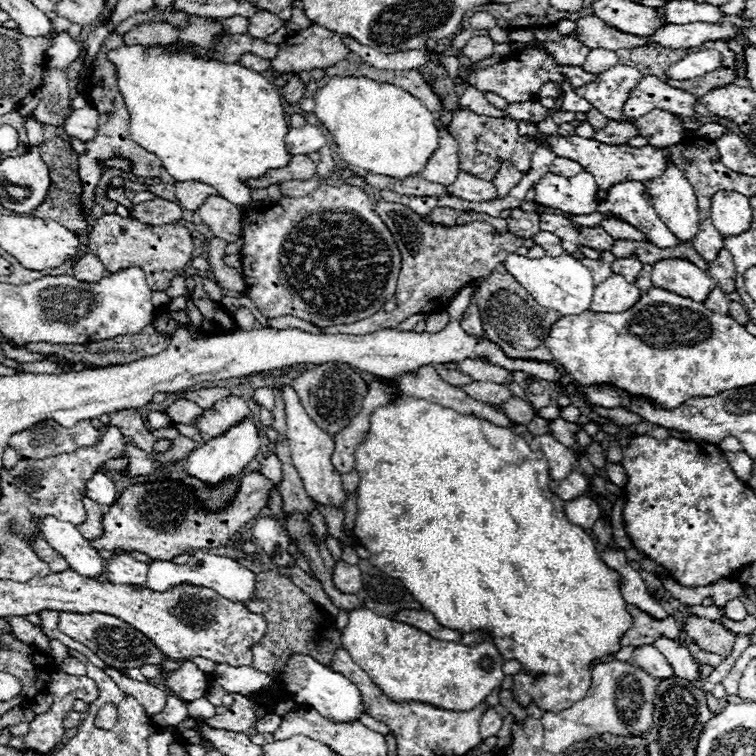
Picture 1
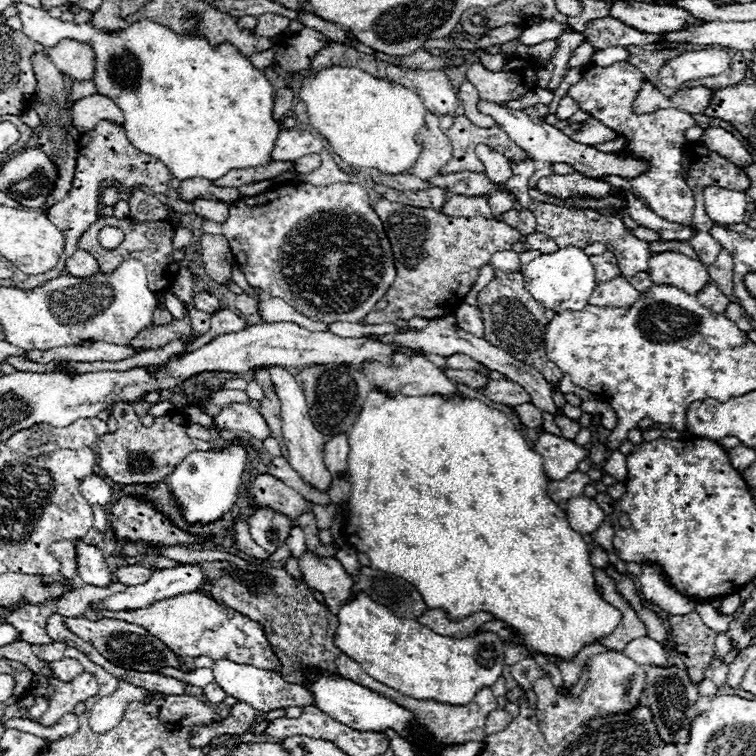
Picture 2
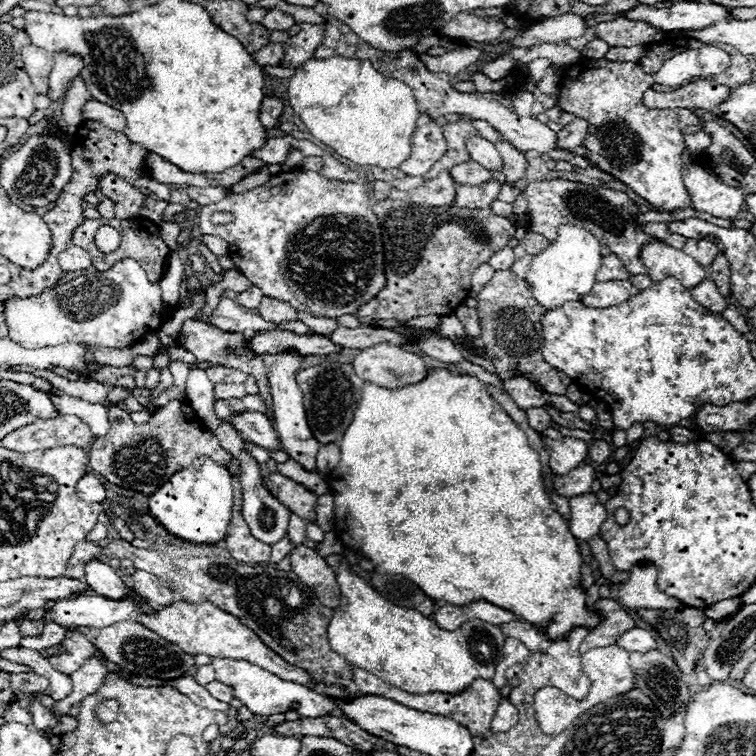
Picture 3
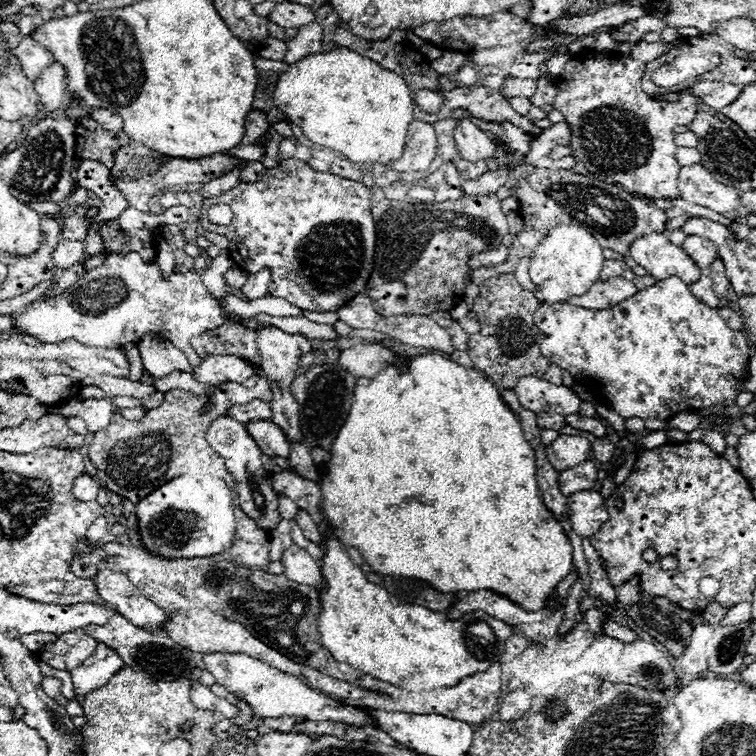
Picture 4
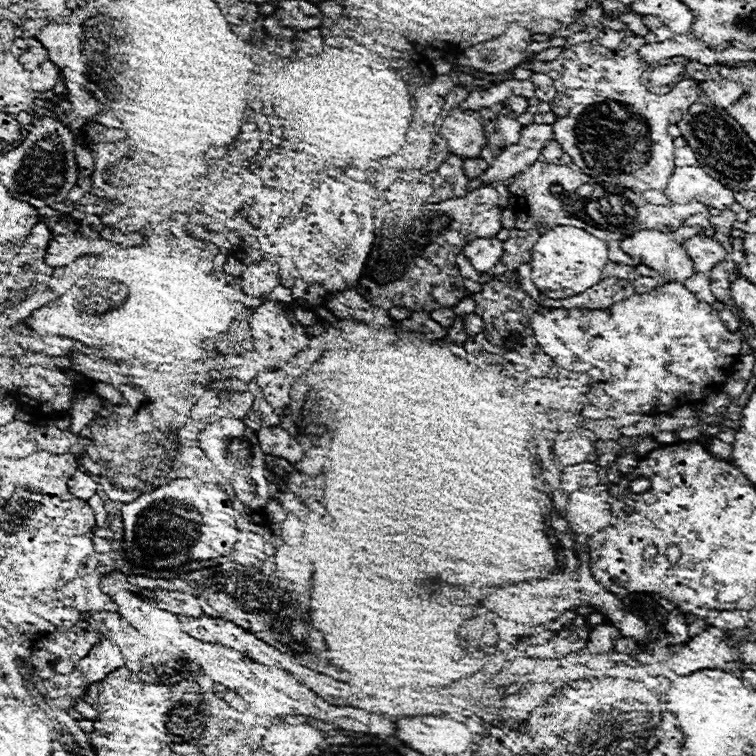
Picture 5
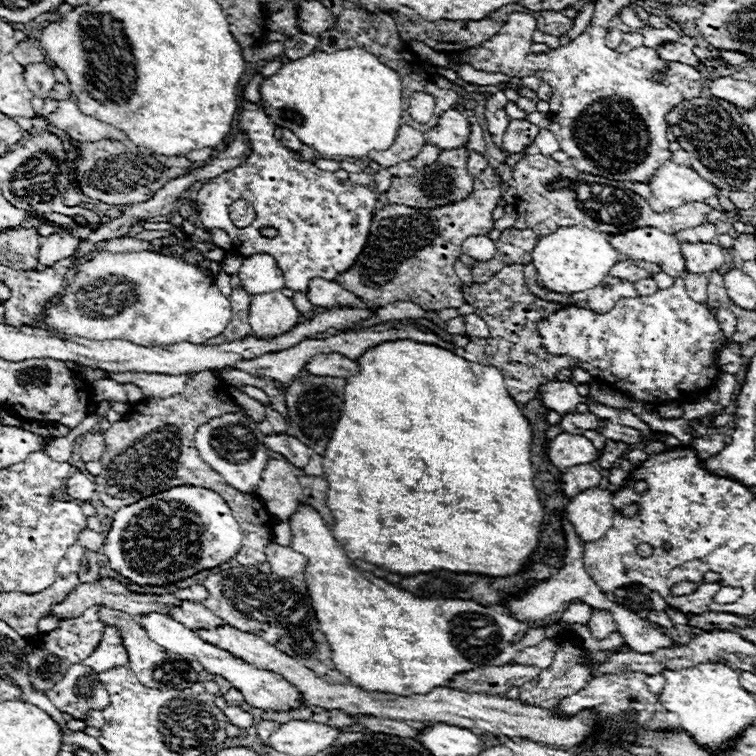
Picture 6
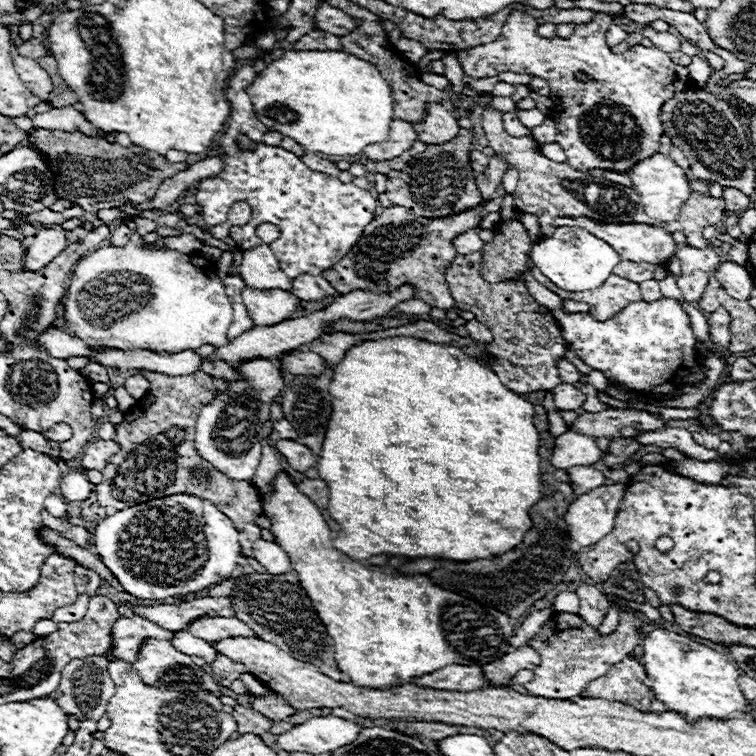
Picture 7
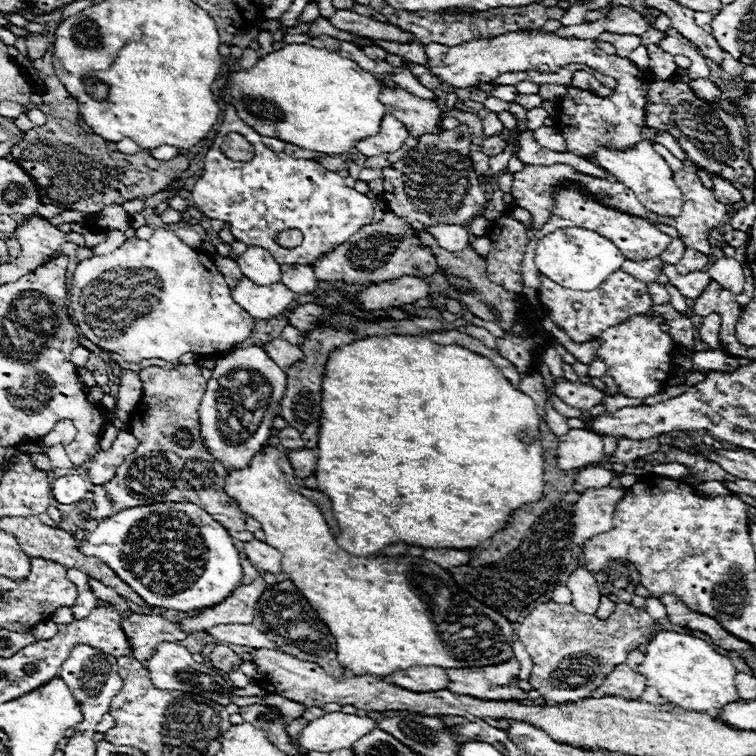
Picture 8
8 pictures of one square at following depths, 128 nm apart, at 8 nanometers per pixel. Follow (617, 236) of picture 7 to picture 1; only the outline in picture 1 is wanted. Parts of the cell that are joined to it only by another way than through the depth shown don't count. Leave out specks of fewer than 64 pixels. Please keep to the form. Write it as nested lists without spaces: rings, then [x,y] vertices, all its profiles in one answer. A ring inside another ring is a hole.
[[[664,258],[654,262],[652,284],[658,288],[668,288],[680,296],[688,296],[696,302],[704,302],[708,290],[716,286],[704,270],[682,258]]]

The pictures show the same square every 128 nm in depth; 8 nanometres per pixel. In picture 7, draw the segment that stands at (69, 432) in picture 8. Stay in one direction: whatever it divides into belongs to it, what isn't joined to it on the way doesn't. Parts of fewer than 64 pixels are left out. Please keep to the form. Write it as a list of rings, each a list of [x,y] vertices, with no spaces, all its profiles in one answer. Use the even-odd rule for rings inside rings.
[[[56,424],[56,426],[52,426],[48,432],[44,432],[44,436],[46,436],[46,440],[50,440],[50,442],[62,444],[64,440],[70,440],[70,438],[72,438],[72,428],[68,428],[68,424]]]

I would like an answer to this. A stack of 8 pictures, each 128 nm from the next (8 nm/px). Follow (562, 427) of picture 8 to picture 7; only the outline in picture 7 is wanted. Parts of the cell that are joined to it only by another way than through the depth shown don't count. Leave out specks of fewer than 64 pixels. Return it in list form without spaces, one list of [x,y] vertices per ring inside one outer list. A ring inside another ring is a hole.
[[[548,392],[546,398],[544,398],[544,408],[548,412],[548,430],[552,436],[560,436],[562,432],[568,430],[568,424],[562,420],[560,416],[560,410],[554,408],[554,402],[552,402],[552,394]]]

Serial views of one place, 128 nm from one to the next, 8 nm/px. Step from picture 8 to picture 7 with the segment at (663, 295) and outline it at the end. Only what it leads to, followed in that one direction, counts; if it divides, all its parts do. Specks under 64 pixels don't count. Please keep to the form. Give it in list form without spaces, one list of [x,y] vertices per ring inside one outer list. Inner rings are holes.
[[[646,280],[646,282],[642,282],[642,284],[640,284],[640,290],[642,290],[642,298],[648,300],[648,302],[662,298],[662,292],[660,292],[660,286],[658,286],[656,280]]]

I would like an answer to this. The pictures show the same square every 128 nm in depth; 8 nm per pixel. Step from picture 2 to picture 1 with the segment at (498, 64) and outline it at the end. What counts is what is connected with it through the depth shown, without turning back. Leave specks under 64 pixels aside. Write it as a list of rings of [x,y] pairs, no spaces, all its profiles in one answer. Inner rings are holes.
[[[474,36],[472,40],[466,42],[466,46],[462,48],[462,52],[472,62],[478,62],[478,60],[484,60],[484,58],[492,56],[492,48],[494,48],[494,42],[488,36]]]

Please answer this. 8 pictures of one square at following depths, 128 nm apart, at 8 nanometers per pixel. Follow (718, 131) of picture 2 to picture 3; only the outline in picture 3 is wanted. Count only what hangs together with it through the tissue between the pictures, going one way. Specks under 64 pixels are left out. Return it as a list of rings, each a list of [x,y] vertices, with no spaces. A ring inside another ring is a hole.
[[[696,132],[696,134],[684,134],[684,144],[688,150],[704,150],[710,142],[710,136],[706,132]]]

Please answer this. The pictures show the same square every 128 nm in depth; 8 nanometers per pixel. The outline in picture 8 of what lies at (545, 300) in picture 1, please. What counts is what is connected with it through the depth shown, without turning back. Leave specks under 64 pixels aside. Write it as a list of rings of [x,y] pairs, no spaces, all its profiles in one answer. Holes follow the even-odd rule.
[[[438,224],[438,226],[428,226],[426,228],[428,234],[432,234],[432,238],[436,240],[436,244],[444,250],[456,252],[460,248],[470,246],[472,234],[468,232],[466,226],[456,226],[456,224]],[[558,228],[552,234],[546,234],[536,248],[536,266],[538,270],[554,280],[556,284],[572,290],[594,290],[598,288],[612,272],[620,270],[626,260],[624,254],[604,236],[586,230],[586,228]]]

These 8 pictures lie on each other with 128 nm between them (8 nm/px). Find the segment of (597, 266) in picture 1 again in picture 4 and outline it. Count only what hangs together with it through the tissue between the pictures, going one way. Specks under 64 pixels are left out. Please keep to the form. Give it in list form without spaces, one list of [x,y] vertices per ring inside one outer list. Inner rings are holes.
[[[606,260],[604,262],[604,268],[600,272],[600,280],[606,280],[610,276],[620,276],[620,278],[626,278],[626,280],[634,280],[636,278],[632,274],[632,270],[624,262],[618,262],[618,260]]]

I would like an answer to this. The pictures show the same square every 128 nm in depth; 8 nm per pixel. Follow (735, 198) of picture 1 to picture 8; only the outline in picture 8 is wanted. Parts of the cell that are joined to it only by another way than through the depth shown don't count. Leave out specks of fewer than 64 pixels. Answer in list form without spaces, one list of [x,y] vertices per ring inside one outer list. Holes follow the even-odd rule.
[[[642,140],[628,150],[610,150],[606,146],[600,146],[596,150],[594,162],[598,166],[606,168],[622,184],[628,184],[628,188],[632,188],[636,192],[636,198],[640,200],[640,204],[644,204],[648,210],[652,210],[660,216],[672,216],[672,218],[680,214],[682,192],[680,192],[680,188],[676,188],[676,184],[672,180],[672,170],[668,168],[666,160],[652,150],[652,144],[648,140]]]

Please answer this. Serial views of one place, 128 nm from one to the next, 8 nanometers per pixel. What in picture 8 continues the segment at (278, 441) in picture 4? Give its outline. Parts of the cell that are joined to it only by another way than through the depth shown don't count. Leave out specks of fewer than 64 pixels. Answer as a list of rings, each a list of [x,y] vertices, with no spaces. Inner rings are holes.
[[[308,448],[290,450],[288,458],[290,458],[290,464],[292,464],[292,468],[294,468],[294,472],[296,472],[298,478],[308,478],[308,476],[314,474],[316,456],[312,454],[312,450],[308,450]]]

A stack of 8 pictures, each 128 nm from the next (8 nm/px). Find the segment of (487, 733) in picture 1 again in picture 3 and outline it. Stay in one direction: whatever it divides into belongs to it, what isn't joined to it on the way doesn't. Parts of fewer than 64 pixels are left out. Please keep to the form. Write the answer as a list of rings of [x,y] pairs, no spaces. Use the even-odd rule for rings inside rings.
[[[502,698],[502,702],[498,704],[496,716],[494,716],[490,728],[492,728],[494,732],[502,732],[502,730],[514,728],[516,722],[518,722],[518,708],[516,708],[508,698]]]

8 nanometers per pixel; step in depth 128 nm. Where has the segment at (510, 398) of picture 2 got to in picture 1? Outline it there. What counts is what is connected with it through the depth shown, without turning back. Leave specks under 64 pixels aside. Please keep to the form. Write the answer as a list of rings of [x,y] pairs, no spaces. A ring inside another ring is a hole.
[[[472,382],[464,386],[464,392],[468,392],[468,396],[472,396],[474,400],[480,400],[486,404],[504,404],[514,396],[510,388],[496,382]]]

